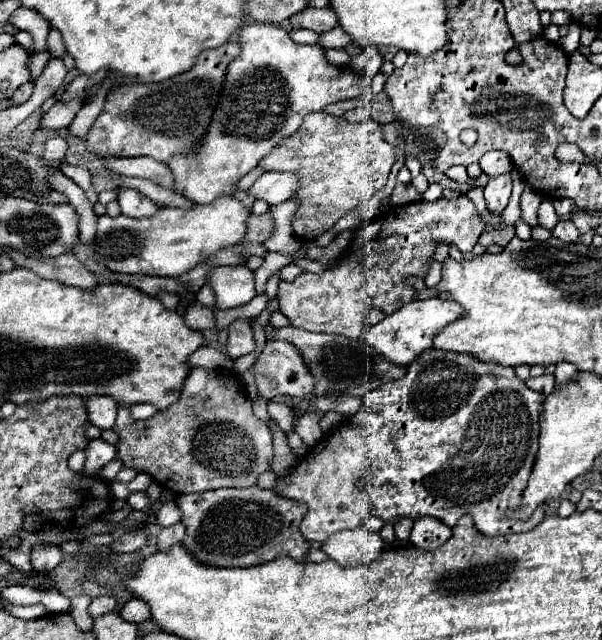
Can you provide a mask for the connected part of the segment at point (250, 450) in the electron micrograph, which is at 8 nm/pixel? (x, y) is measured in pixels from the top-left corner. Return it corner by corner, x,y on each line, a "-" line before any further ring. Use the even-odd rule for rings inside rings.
194,367
184,383
184,389
182,389
182,399
178,399
178,403
174,403
170,407
170,411
158,411
154,417
146,419
146,421
134,421
130,417
130,407
120,407
118,409
118,419
116,419
116,427
114,431
118,433
120,437
120,445
116,447
116,457
124,461
124,467
134,467
138,469
140,473
148,473
154,477
156,483
160,483
162,487
182,495
182,493
202,493
202,491
208,491
208,489
228,489
228,487
234,487
234,489
246,489
246,487
252,487
256,485
258,477
270,469
270,463
272,463
272,457
274,457
274,451
272,451
272,433
270,429
254,419
254,413
252,413
252,403
246,399
244,395
244,389
240,385
240,381
230,373
230,371
212,371
212,369
202,369
202,367

